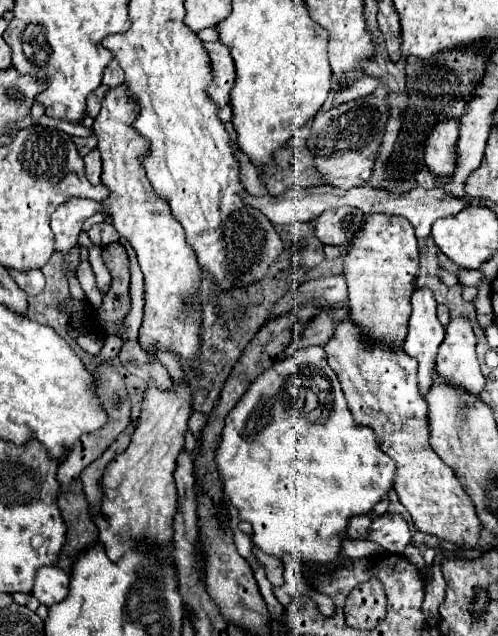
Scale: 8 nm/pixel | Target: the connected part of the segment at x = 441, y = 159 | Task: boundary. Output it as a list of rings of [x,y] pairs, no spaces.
[[[456,119],[442,121],[428,135],[428,141],[424,143],[424,161],[436,177],[450,175],[454,171],[456,141],[458,141],[458,121]]]

